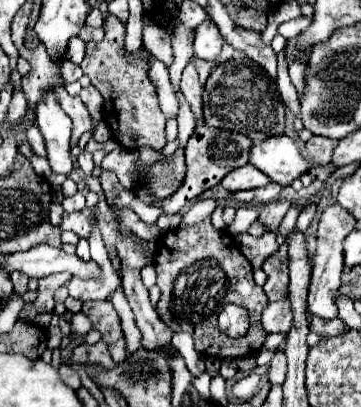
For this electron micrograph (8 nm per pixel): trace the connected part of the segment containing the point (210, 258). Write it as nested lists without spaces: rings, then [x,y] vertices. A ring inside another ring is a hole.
[[[211,221],[195,227],[167,231],[157,241],[157,283],[161,299],[157,305],[159,317],[173,331],[187,331],[193,335],[195,349],[209,357],[245,357],[261,349],[265,333],[261,331],[261,311],[269,299],[265,291],[253,281],[253,267],[239,251],[237,241],[227,231],[213,229]],[[225,305],[241,305],[249,311],[249,331],[243,337],[231,339],[219,331],[217,315]]]

